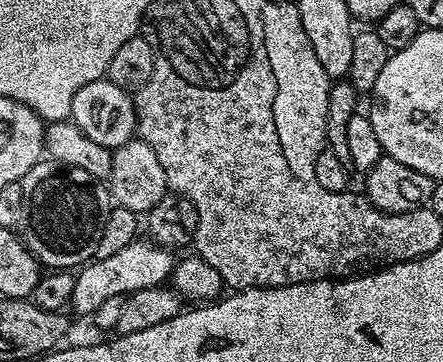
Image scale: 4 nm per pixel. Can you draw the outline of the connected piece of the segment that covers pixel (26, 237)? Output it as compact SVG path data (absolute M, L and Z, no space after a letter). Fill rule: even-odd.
M41 160L33 168L29 168L21 181L25 192L25 221L21 226L21 237L40 263L47 268L70 271L92 261L97 252L97 244L101 244L105 220L113 209L110 189L102 181L89 176L85 168L73 168L50 160Z

